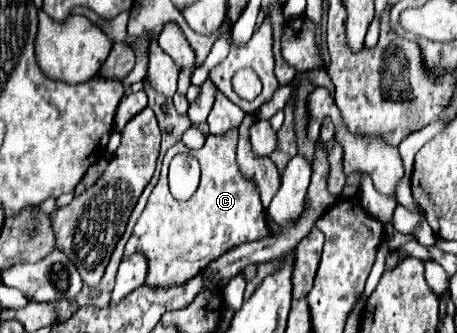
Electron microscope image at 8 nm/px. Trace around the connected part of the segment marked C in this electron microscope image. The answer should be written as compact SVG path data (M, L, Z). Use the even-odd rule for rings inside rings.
M230 130L222 136L210 134L204 146L198 150L188 150L182 142L178 142L166 152L162 160L160 180L154 186L148 204L138 218L124 250L124 256L144 254L148 262L146 284L150 284L152 288L184 286L230 248L272 236L264 218L264 206L260 202L258 190L254 188L254 184L244 180L236 166L236 144L238 130ZM180 152L192 154L202 168L198 192L186 202L178 202L172 198L166 180L168 164Z

